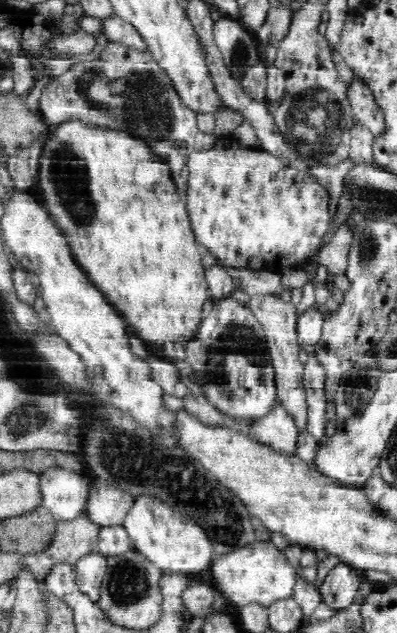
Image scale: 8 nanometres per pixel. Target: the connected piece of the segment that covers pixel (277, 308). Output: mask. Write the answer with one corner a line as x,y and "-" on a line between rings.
255,295
250,298
247,306
253,311
253,316
261,323
264,330
268,355
276,374
276,387
278,390
278,401
293,421
300,433
310,433
309,407
304,384
304,365
299,361
298,340
298,318
295,315
296,307
290,302
281,300
281,296

